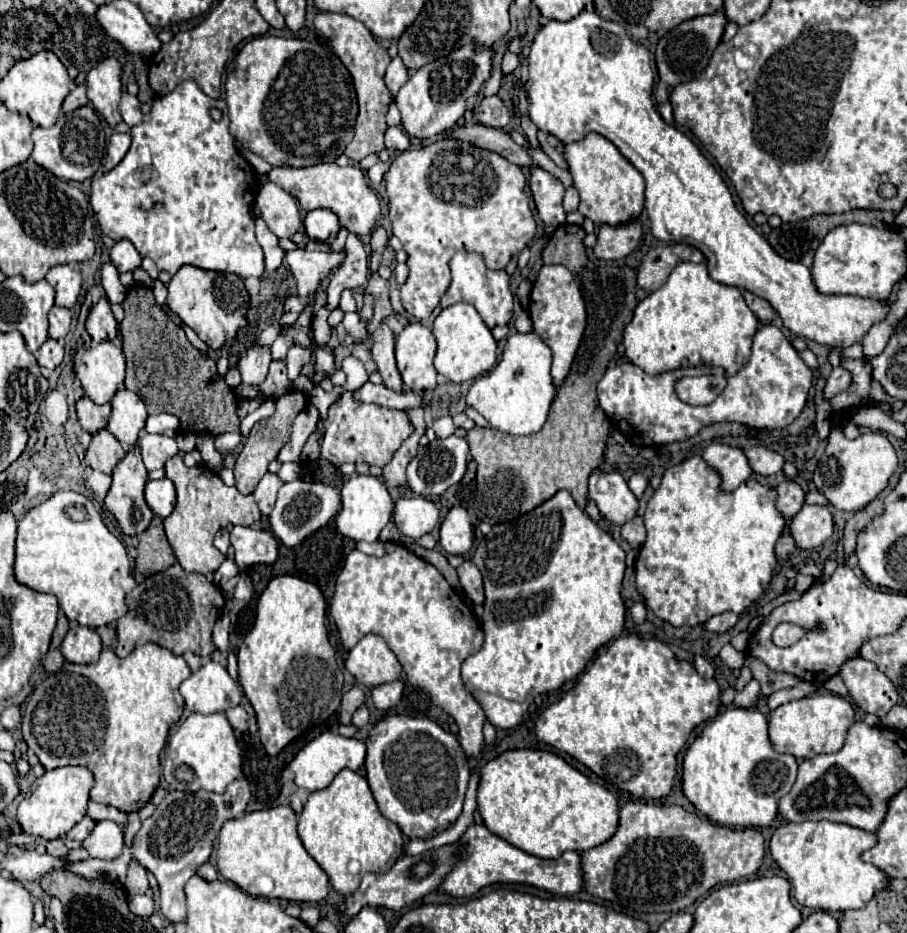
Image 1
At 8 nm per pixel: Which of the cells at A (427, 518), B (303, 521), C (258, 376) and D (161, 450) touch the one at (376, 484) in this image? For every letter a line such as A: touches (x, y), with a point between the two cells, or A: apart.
A: touches (393, 509)
B: touches (341, 504)
C: apart
D: apart

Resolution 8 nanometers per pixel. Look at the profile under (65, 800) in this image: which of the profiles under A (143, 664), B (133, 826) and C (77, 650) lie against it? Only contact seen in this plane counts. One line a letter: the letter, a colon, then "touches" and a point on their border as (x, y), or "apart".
A: touches (79, 765)
B: apart
C: apart

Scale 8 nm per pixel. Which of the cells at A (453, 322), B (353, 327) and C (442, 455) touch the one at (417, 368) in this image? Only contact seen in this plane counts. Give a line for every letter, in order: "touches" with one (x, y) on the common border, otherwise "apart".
A: touches (435, 350)
B: apart
C: apart

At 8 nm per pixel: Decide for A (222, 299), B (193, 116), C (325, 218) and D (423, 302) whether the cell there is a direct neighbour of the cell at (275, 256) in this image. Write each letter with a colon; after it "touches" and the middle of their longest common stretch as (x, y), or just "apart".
A: apart
B: touches (260, 246)
C: apart
D: apart

